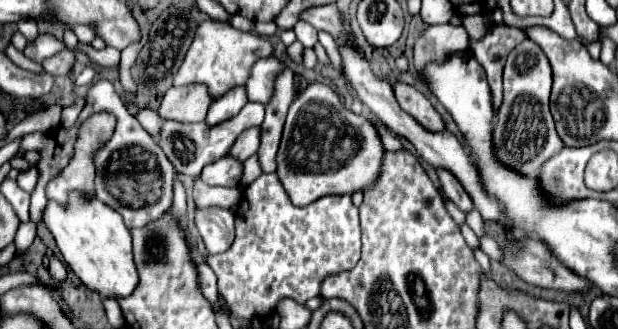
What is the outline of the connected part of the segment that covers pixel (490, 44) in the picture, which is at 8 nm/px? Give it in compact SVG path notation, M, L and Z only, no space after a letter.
M492 26L480 40L470 38L468 48L478 64L486 70L490 94L494 96L494 112L498 112L502 104L502 68L506 56L526 38L528 36L522 30L500 30L500 26Z

